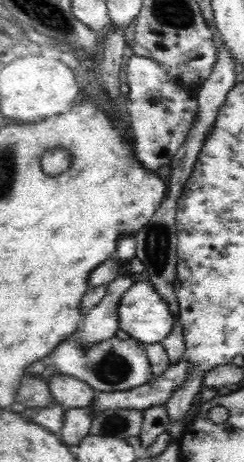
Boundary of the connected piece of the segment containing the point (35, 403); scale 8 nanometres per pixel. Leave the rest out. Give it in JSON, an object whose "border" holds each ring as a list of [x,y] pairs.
{"border":[[[27,376],[21,378],[21,384],[16,390],[17,408],[47,408],[55,406],[56,400],[49,390],[49,381],[41,376]]]}

